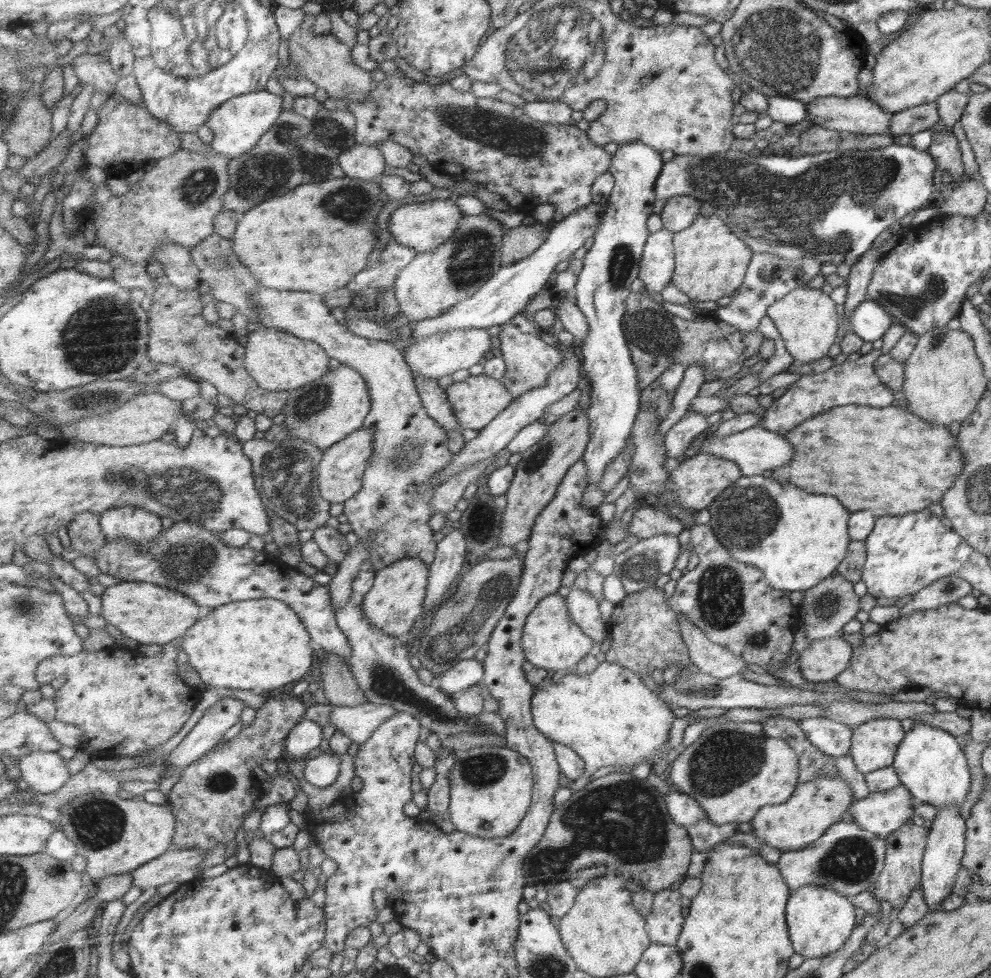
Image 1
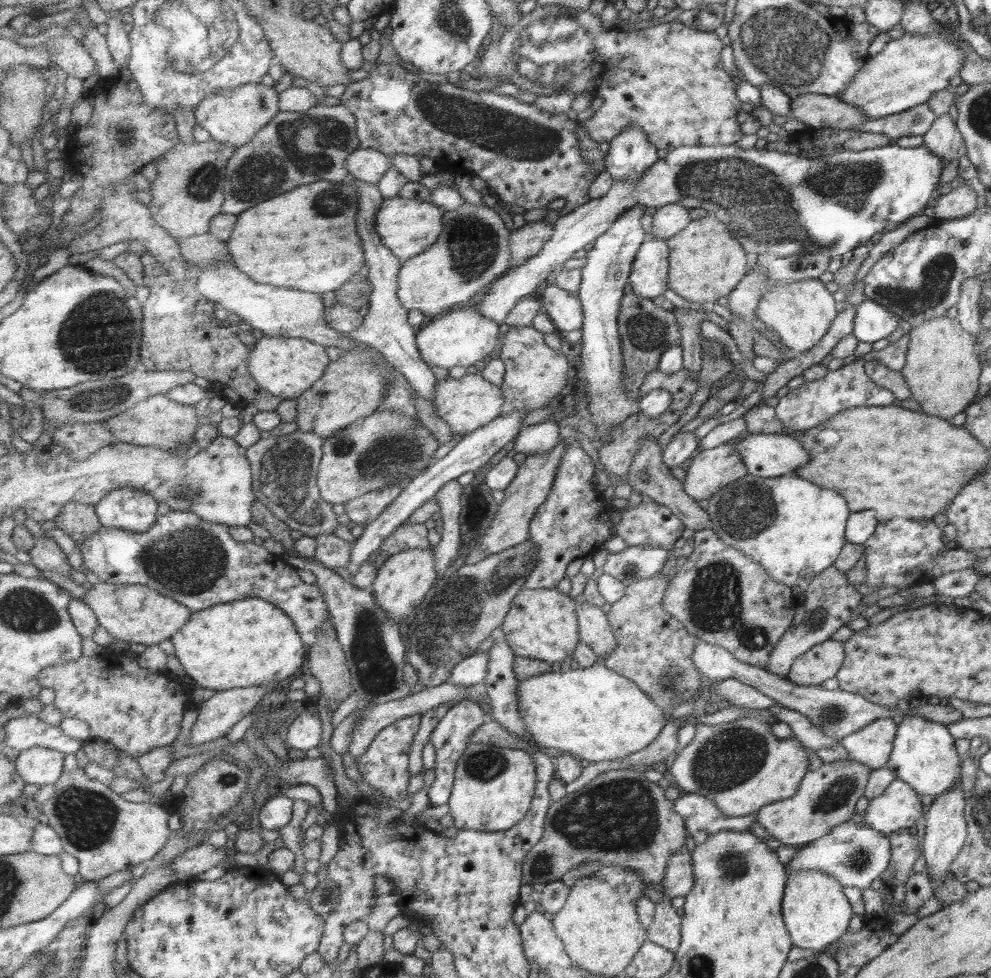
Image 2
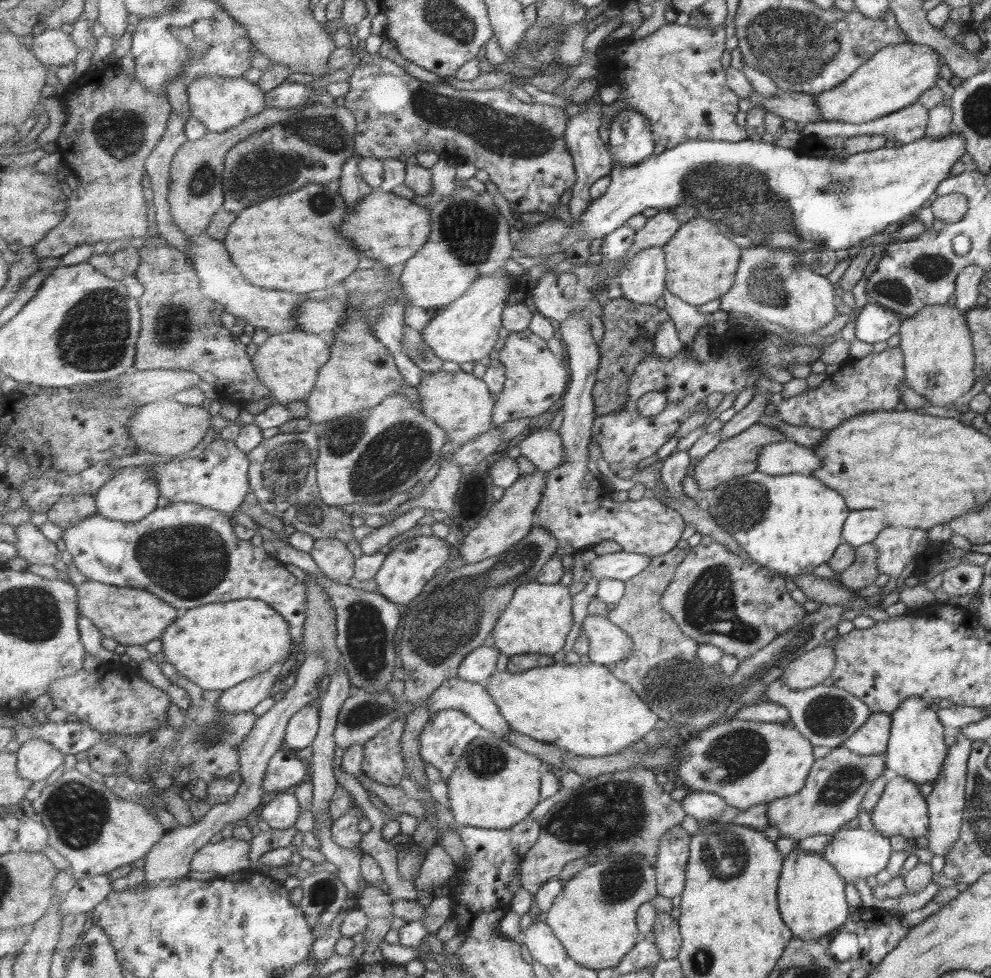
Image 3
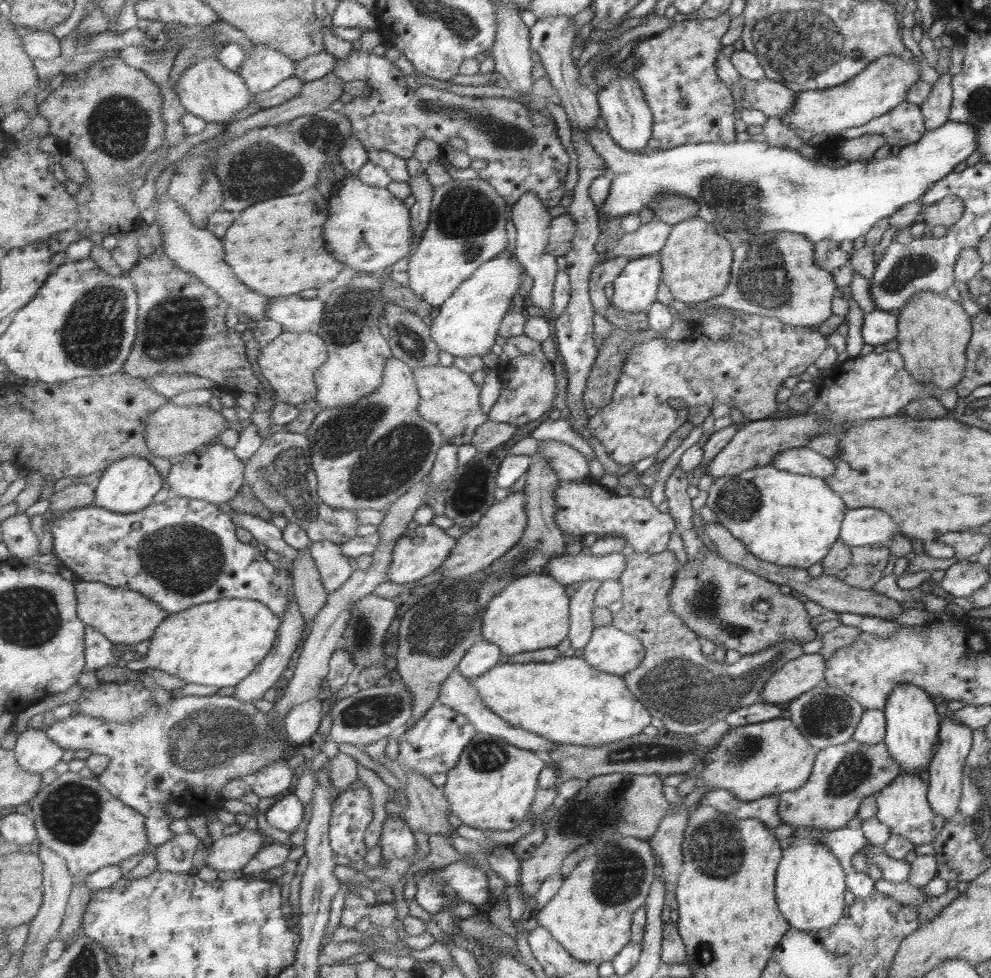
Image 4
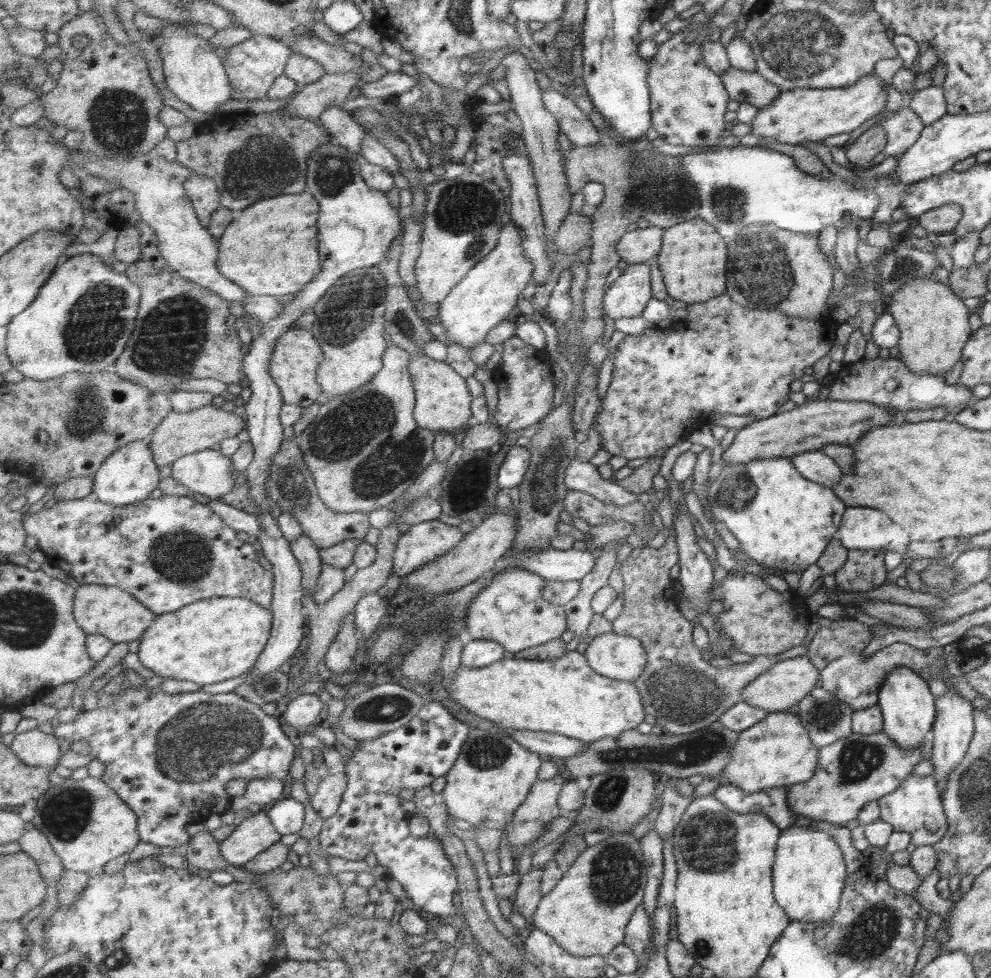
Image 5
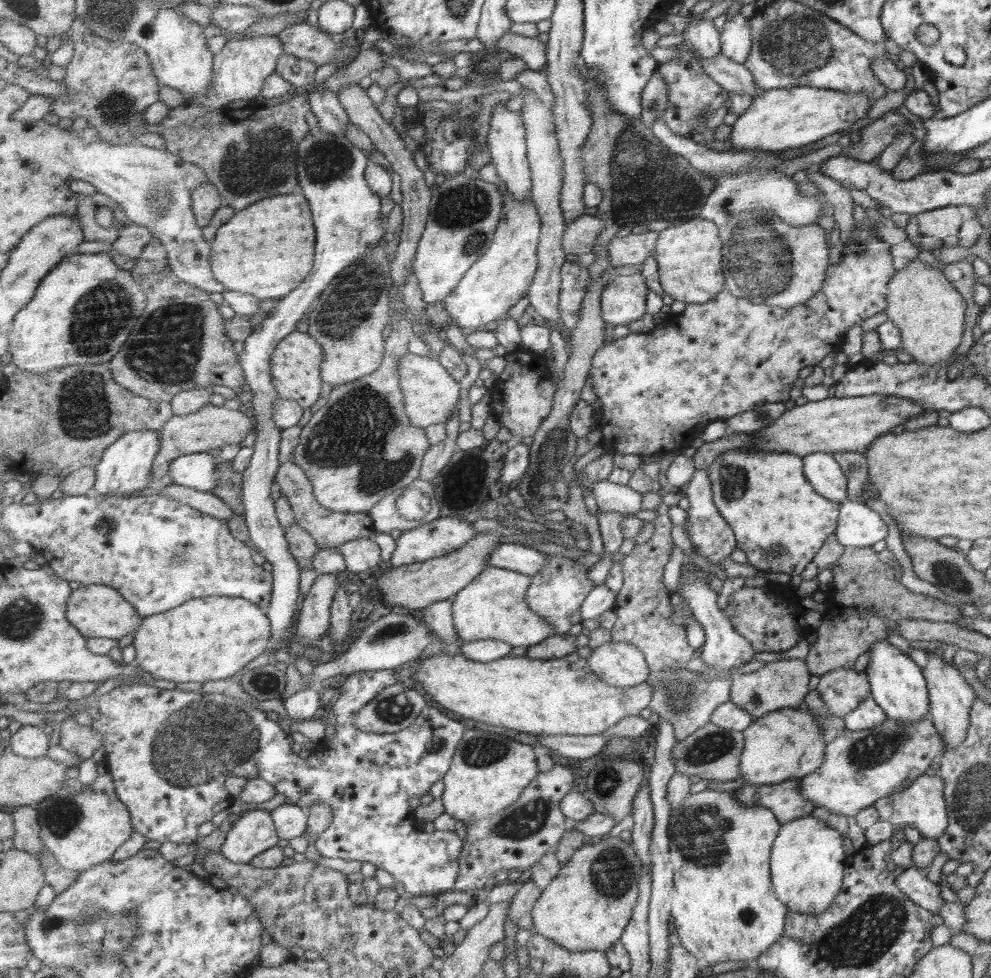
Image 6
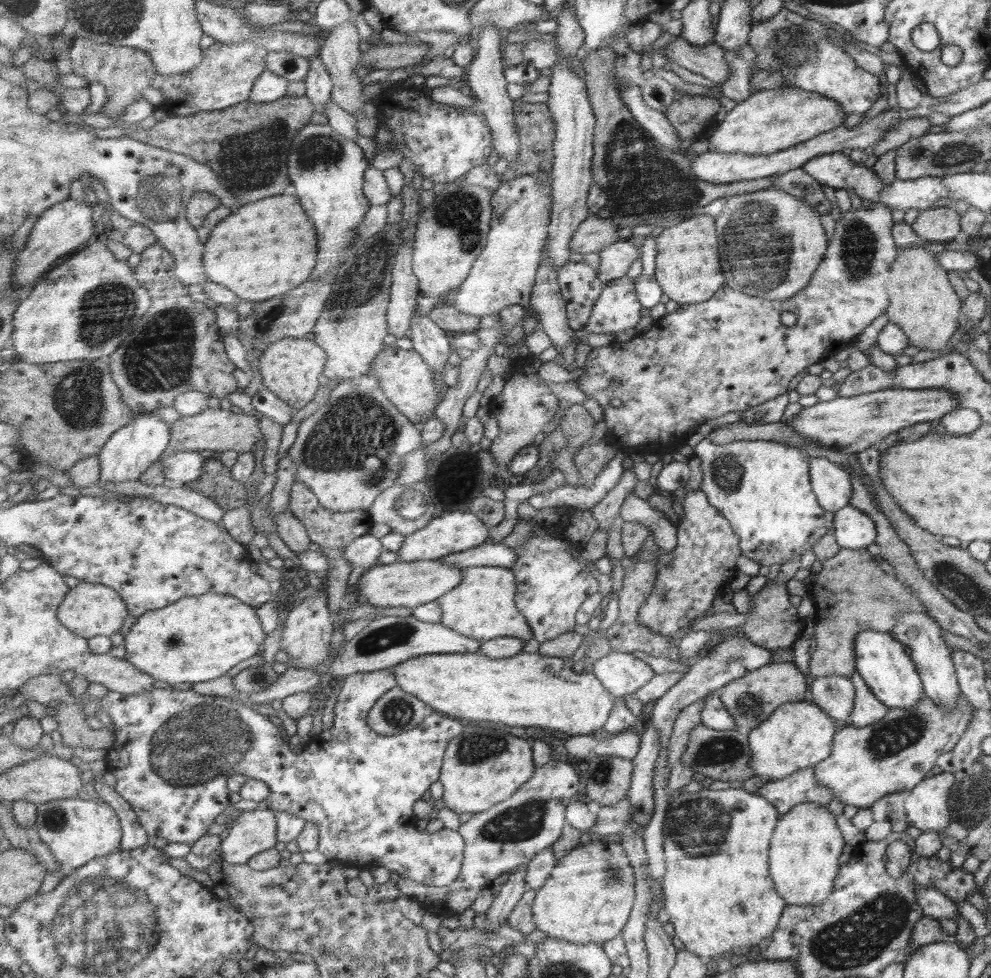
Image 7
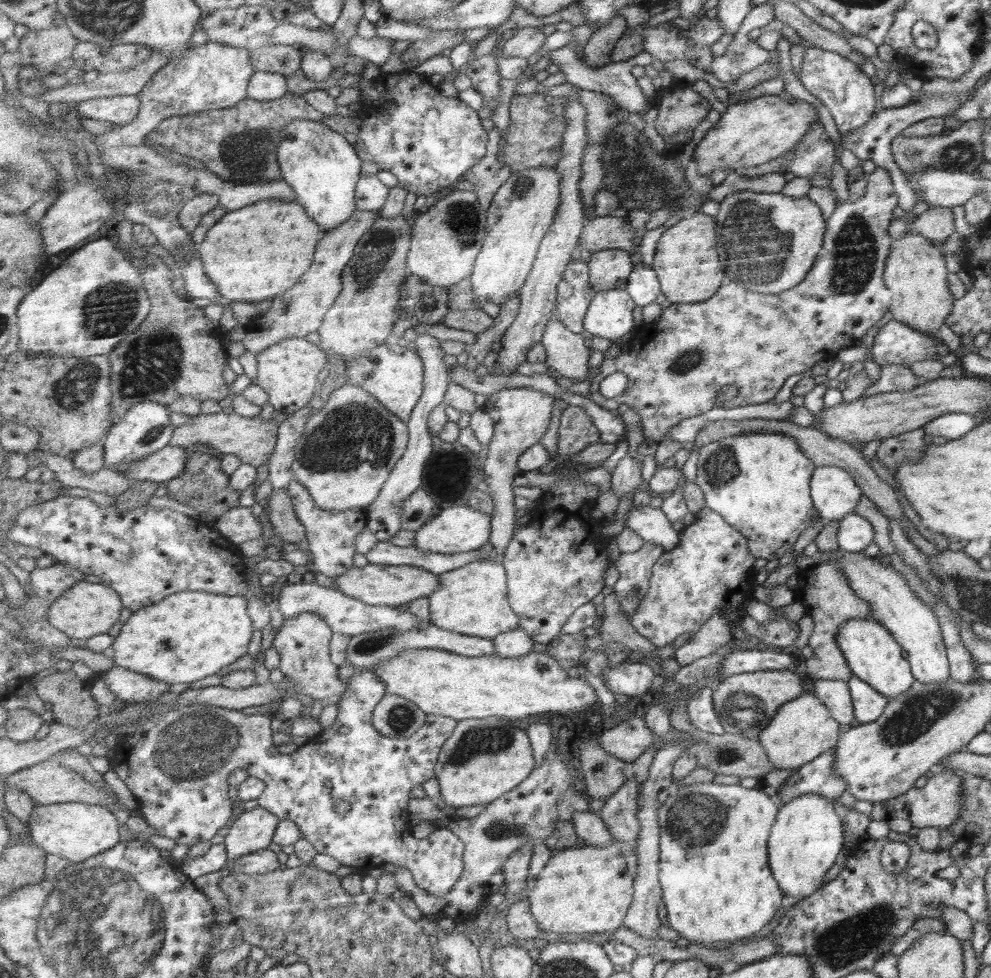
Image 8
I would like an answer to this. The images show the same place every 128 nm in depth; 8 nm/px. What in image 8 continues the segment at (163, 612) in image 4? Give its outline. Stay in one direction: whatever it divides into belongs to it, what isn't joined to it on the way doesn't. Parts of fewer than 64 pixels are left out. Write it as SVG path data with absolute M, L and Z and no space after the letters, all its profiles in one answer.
M79 581L75 583L73 587L67 589L63 596L60 596L53 604L51 604L50 622L56 628L65 632L69 637L77 638L83 643L84 640L90 639L93 636L109 632L109 630L115 626L115 622L119 621L119 618L121 618L123 607L122 597L119 596L119 593L114 588L111 588L110 585Z

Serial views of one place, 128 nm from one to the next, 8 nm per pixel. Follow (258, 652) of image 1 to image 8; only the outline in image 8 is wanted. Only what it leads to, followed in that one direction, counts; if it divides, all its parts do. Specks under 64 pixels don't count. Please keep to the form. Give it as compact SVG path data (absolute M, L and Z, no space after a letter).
M185 591L167 596L159 604L153 604L133 613L114 638L114 662L128 670L142 672L167 685L189 684L217 675L225 666L234 664L248 654L256 627L249 613L247 599L242 596L227 596L211 591Z

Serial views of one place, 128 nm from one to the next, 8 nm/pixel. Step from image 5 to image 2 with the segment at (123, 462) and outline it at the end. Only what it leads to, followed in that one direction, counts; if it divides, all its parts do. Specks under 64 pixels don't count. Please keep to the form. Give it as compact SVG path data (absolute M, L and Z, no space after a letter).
M119 488L96 504L100 521L107 528L147 532L157 522L158 501L139 488Z

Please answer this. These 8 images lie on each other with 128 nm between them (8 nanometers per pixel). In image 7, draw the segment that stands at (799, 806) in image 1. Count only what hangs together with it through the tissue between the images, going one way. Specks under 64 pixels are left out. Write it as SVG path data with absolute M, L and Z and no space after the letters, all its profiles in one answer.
M924 696L913 708L888 709L881 720L863 728L855 728L848 723L839 724L833 733L829 756L812 767L815 782L827 788L833 794L833 798L837 798L841 804L869 809L871 804L885 795L911 790L929 770L935 770L936 759L954 748L963 731L967 729L971 715L971 704L965 701L963 696L951 710L935 706Z

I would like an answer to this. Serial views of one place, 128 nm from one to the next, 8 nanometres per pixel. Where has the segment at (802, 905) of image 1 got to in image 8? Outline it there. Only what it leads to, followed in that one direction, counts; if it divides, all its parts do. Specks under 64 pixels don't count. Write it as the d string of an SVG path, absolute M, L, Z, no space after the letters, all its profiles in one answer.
M801 794L787 801L787 804L778 805L775 820L769 829L766 842L766 857L769 870L780 892L785 897L805 899L813 895L823 884L825 872L833 866L839 850L843 849L843 827L839 816L835 814L831 802L823 796L815 794Z

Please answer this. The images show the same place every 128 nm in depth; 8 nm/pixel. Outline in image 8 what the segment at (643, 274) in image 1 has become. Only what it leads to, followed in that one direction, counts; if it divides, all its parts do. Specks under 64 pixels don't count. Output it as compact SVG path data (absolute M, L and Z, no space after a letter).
M626 289L598 291L585 316L585 330L590 336L600 336L611 342L636 332L633 310L637 305Z

